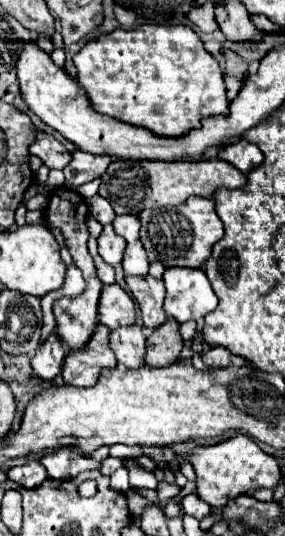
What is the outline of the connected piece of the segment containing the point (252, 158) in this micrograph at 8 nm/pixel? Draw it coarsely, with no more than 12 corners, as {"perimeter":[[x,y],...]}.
{"perimeter":[[247,139],[227,145],[219,157],[249,173],[263,163],[263,153]]}

